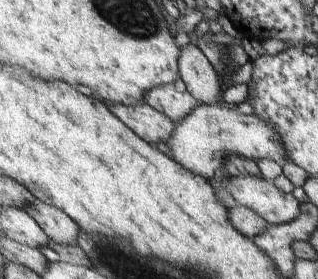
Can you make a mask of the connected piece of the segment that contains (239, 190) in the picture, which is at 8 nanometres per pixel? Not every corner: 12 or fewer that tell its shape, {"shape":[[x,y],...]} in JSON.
{"shape":[[228,176],[227,191],[267,223],[293,222],[299,202],[257,176]]}

